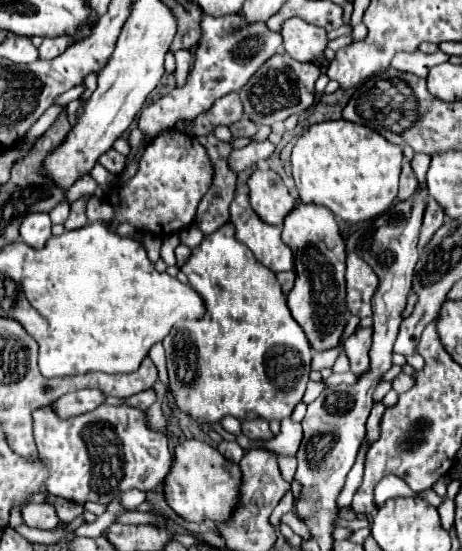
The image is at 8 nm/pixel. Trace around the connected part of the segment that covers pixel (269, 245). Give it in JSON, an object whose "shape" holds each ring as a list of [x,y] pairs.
{"shape":[[[244,187],[236,193],[234,201],[230,203],[230,223],[236,229],[236,239],[244,243],[264,267],[274,273],[288,271],[294,267],[292,251],[280,239],[282,227],[262,223],[262,219],[254,215],[248,203],[248,191]]]}

